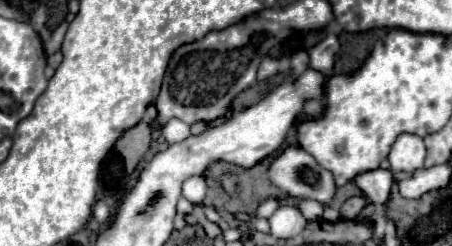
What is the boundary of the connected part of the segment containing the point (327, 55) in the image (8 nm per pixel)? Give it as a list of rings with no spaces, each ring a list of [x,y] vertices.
[[[328,33],[318,45],[312,47],[310,51],[310,67],[322,73],[330,73],[334,69],[334,59],[336,53],[340,49],[338,43],[338,35],[336,33]]]

